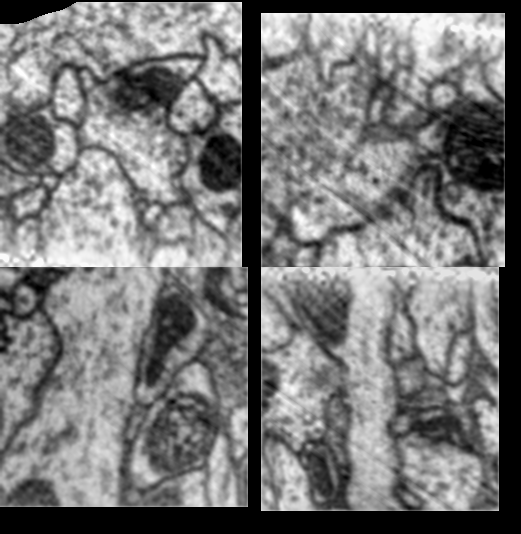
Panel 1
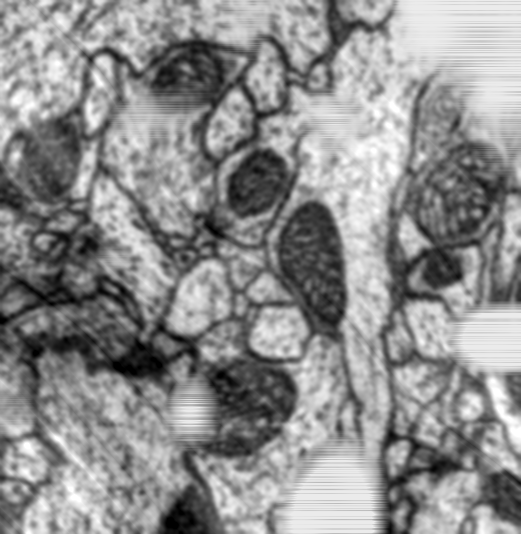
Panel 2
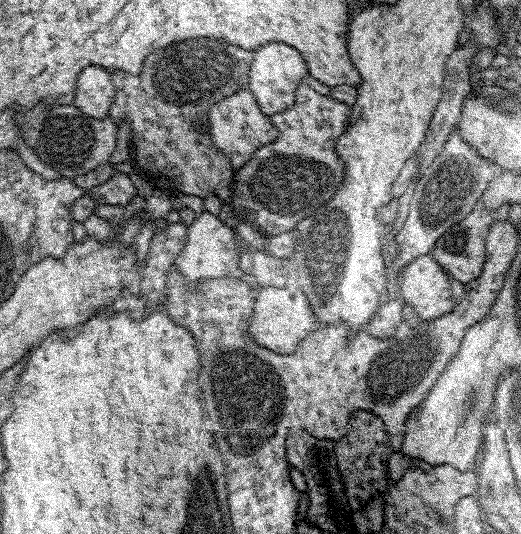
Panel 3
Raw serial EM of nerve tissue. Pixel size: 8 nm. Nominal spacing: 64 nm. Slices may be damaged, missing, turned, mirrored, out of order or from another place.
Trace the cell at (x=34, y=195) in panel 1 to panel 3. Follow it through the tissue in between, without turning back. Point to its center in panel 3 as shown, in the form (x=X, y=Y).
(x=120, y=190)

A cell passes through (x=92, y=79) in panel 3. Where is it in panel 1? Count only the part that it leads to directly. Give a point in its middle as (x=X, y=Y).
(x=68, y=99)

